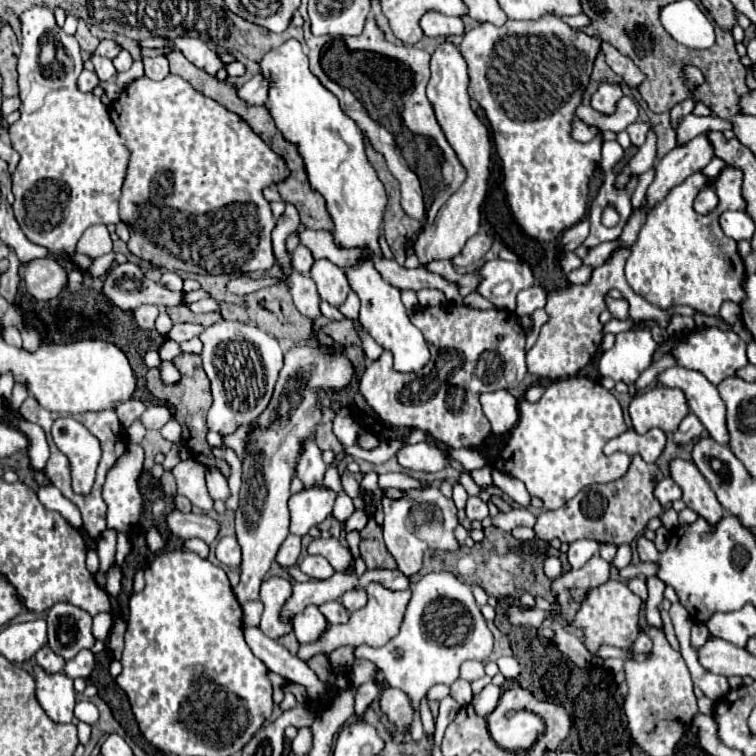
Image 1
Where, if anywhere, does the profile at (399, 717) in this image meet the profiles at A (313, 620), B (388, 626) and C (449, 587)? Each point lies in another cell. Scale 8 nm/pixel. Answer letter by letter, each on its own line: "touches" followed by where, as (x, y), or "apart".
A: apart
B: apart
C: touches (411, 701)

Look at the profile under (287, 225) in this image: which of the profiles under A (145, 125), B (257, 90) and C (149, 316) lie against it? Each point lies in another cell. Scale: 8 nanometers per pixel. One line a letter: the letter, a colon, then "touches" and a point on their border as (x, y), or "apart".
A: touches (271, 241)
B: apart
C: apart

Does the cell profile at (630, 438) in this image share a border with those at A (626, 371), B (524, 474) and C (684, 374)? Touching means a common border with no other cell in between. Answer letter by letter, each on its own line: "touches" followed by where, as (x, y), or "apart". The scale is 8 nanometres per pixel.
A: apart
B: touches (615, 452)
C: apart

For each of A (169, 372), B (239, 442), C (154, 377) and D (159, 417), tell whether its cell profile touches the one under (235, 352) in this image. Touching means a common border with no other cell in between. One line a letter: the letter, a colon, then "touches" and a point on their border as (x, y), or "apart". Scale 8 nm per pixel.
A: apart
B: touches (243, 424)
C: touches (210, 405)
D: apart

